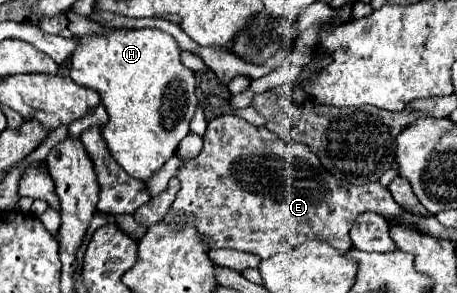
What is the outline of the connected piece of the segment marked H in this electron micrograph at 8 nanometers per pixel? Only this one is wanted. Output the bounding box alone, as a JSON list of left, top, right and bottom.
[70,29,196,181]

